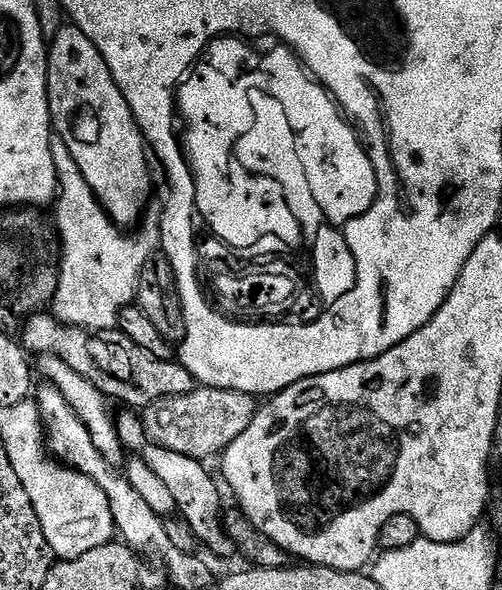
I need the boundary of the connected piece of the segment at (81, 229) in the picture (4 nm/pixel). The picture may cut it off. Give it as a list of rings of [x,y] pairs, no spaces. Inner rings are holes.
[[[53,137],[52,140],[52,155],[54,156],[54,168],[56,169],[56,185],[58,187],[58,193],[54,199],[54,211],[56,210],[56,222],[54,218],[54,226],[58,231],[58,245],[62,251],[60,255],[60,283],[56,289],[56,297],[52,299],[50,303],[51,313],[56,315],[56,319],[60,322],[65,322],[71,326],[81,326],[87,330],[114,330],[117,329],[120,314],[124,311],[126,306],[133,305],[137,301],[138,291],[140,289],[140,273],[144,271],[146,265],[146,259],[148,253],[152,249],[157,249],[160,246],[160,216],[162,213],[161,207],[155,204],[147,207],[146,213],[143,215],[142,221],[139,223],[138,229],[135,231],[136,238],[131,238],[131,233],[125,232],[121,227],[117,226],[113,222],[110,215],[108,215],[102,207],[100,202],[94,196],[94,192],[90,188],[90,184],[86,184],[86,180],[82,176],[82,168],[78,168],[78,164],[74,164],[74,156],[70,156],[70,148],[66,148],[66,144],[63,140],[57,137]]]

